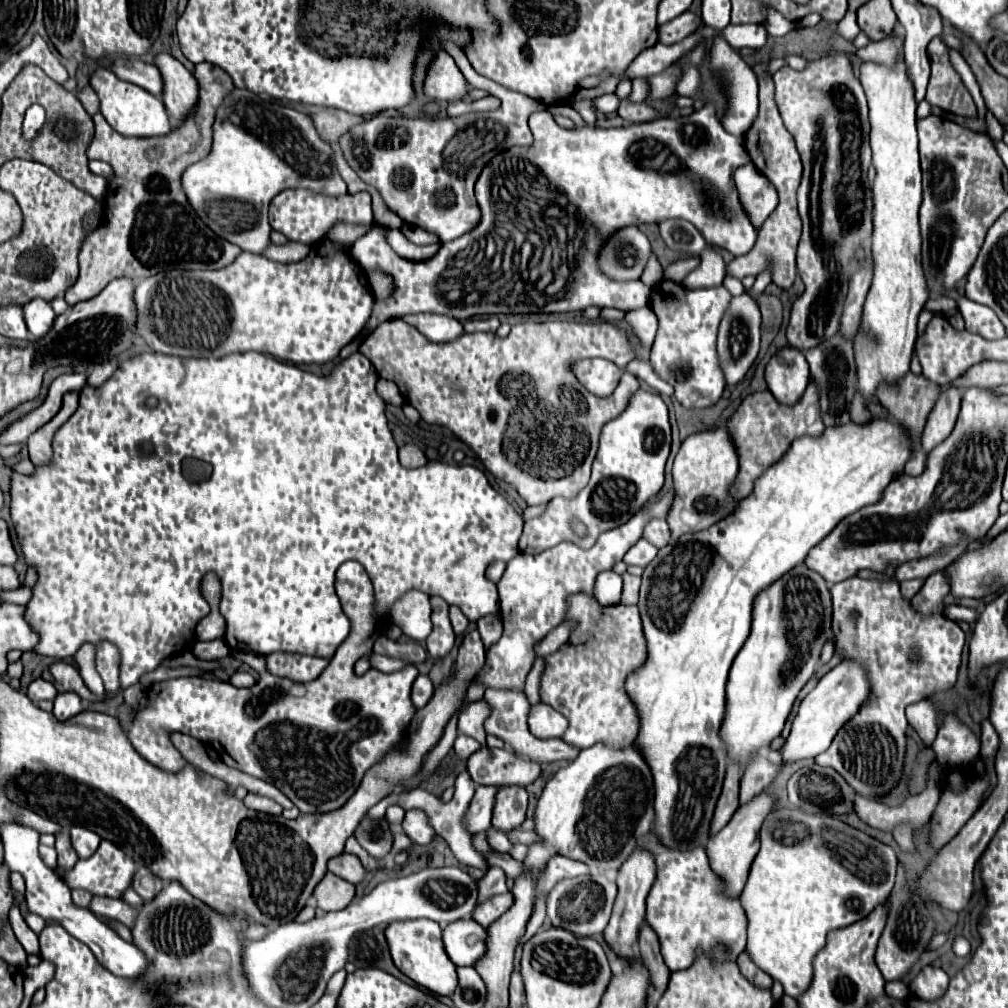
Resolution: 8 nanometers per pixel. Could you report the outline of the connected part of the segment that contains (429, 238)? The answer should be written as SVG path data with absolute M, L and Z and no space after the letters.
M401 226L401 232L415 244L439 244L439 238L435 238L435 234L427 234L427 230L417 228L417 226Z

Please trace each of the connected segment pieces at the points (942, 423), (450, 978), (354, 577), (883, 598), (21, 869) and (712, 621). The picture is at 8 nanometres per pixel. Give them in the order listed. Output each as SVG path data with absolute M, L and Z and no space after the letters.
M949 386L941 392L931 414L927 416L927 424L921 434L921 446L925 452L931 452L939 442L943 442L951 434L959 414L959 402L961 390L957 386Z
M401 920L393 922L385 928L385 938L389 944L389 954L393 964L415 984L425 986L433 994L451 996L457 986L455 964L451 964L449 956L443 950L441 942L441 926L431 920Z
M345 562L337 570L335 588L339 600L343 602L343 612L351 620L351 634L339 646L339 650L317 680L297 684L287 678L277 678L265 672L261 680L251 688L235 688L229 682L205 680L201 676L155 682L147 688L147 704L137 712L127 734L133 748L153 766L165 772L179 772L187 766L187 760L173 746L171 734L189 734L215 748L219 744L221 750L225 750L237 762L237 768L241 772L275 784L303 814L331 812L343 806L355 794L357 786L363 780L363 774L373 764L377 764L397 742L405 738L405 728L415 714L415 708L409 698L411 684L415 680L415 666L407 664L393 674L369 668L363 676L355 676L353 664L357 662L357 658L372 652L373 644L379 636L373 612L373 584L359 562Z
M889 566L885 576L889 576L889 582L879 580L863 580L863 578L849 578L839 584L831 586L833 596L833 642L835 652L841 654L843 660L859 662L863 668L867 668L867 678L871 680L871 698L859 708L859 714L843 726L831 746L815 758L817 764L829 766L835 772L839 772L849 786L865 796L865 798L877 798L891 790L891 786L897 784L901 776L901 764L905 758L905 730L907 730L907 718L905 708L913 702L923 700L925 696L937 694L937 690L949 690L953 688L957 680L957 670L961 664L961 650L965 642L965 632L943 614L931 614L925 616L917 610L913 610L911 602L905 600L899 592L899 582L895 580L895 566Z
M5 824L1 826L1 838L3 838L3 846L5 846L5 862L11 870L23 874L25 878L25 902L29 912L41 916L45 922L57 922L61 924L71 936L75 936L77 940L85 942L93 956L97 958L97 962L107 968L109 972L113 972L115 976L125 976L125 978L137 978L139 974L143 974L149 966L149 960L145 958L145 954L141 950L137 950L133 944L125 942L121 936L117 936L109 926L105 926L95 914L91 914L87 908L75 906L71 900L71 890L65 882L59 880L59 876L47 868L37 852L39 846L39 834L27 826L21 824Z
M873 418L867 424L849 422L847 426L825 428L819 438L797 438L787 454L755 480L753 492L739 502L735 514L707 530L671 540L647 564L637 604L647 638L647 662L627 676L625 690L639 710L641 728L633 746L647 758L655 778L653 830L659 830L663 846L691 850L691 846L705 846L709 840L709 826L727 768L727 750L719 742L719 724L725 714L725 684L731 662L749 636L755 596L787 574L787 570L801 564L807 552L845 516L875 504L893 476L903 474L907 458L911 458L911 438L907 428L891 418Z

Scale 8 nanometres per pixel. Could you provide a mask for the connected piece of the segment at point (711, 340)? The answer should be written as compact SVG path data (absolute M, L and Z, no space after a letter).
M661 280L651 290L649 304L659 320L657 336L651 348L651 366L659 378L675 388L675 398L685 408L709 408L723 394L725 380L719 370L715 340L729 300L731 294L723 286L691 290L671 280Z

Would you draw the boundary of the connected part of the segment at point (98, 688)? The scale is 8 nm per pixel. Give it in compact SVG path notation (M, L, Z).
M83 644L79 648L79 652L73 656L73 660L77 662L79 666L79 672L87 684L87 688L95 694L95 696L103 696L105 694L105 688L103 688L103 682L95 670L95 646L93 644Z

